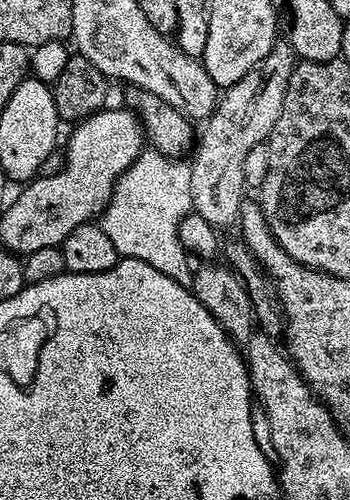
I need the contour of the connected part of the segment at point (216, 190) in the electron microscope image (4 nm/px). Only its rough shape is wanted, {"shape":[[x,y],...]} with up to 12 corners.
{"shape":[[278,40],[219,95],[190,158],[192,208],[224,232],[297,61]]}

